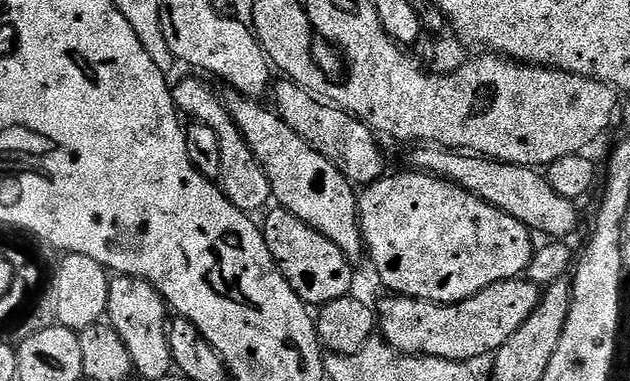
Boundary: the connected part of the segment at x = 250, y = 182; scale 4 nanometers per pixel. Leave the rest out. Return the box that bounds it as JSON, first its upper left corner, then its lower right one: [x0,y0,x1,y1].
[172,76,273,214]

